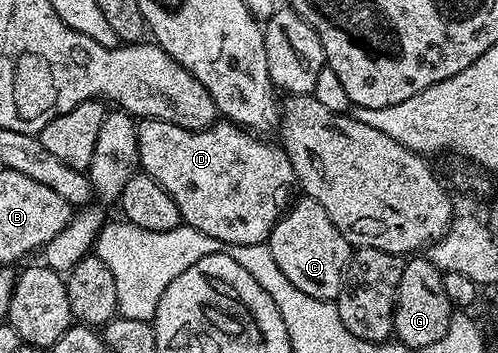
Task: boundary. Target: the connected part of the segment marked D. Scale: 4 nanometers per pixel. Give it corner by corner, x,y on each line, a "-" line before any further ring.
223,118
211,125
211,127
203,129
200,132
193,130
185,130
181,126
173,126
173,122
161,122
160,120
144,119
138,125
139,132
139,168
152,176
158,184
163,187
169,194
169,198
173,198
173,202
177,202
177,210
182,223
189,225
191,228
201,230
201,234
209,234
209,238
217,238
223,245
228,244
265,244
271,239
271,231
274,230
276,222
280,216
287,211
292,203
293,195
291,191
297,188
295,171
289,162
287,153
283,151
278,143
270,144
267,138
262,138
256,133
239,127
238,124
231,123
230,120

